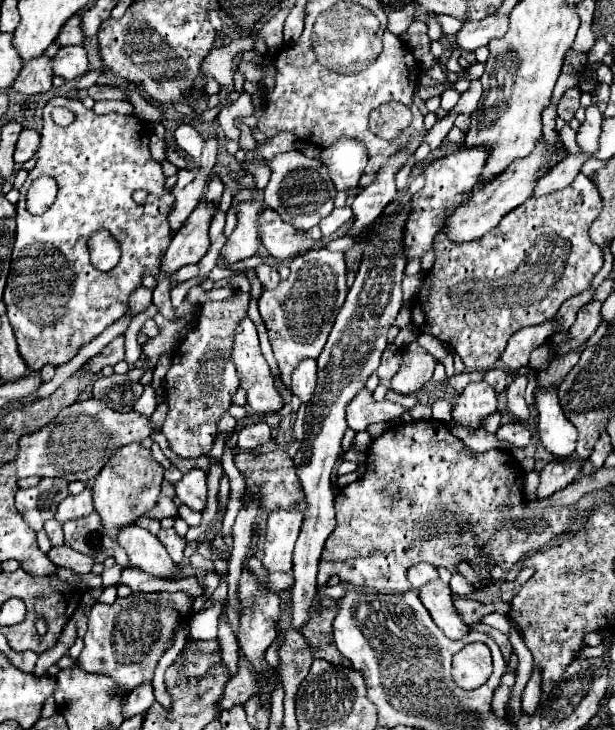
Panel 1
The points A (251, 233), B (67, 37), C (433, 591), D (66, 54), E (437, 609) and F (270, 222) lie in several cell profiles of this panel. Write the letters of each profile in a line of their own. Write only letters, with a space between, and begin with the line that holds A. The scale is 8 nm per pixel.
A
B
C E
D
F

